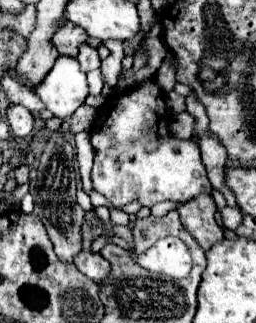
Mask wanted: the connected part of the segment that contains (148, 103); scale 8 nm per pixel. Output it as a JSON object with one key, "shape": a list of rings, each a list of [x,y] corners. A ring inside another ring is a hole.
{"shape":[[[144,80],[130,92],[112,96],[104,104],[104,116],[96,118],[94,134],[90,142],[94,148],[94,168],[92,168],[92,186],[96,192],[104,194],[112,206],[124,206],[136,200],[140,206],[154,206],[156,202],[186,202],[198,194],[210,194],[212,184],[206,176],[204,164],[200,160],[198,144],[190,140],[180,140],[170,132],[170,114],[164,102],[164,92],[154,80]]]}

